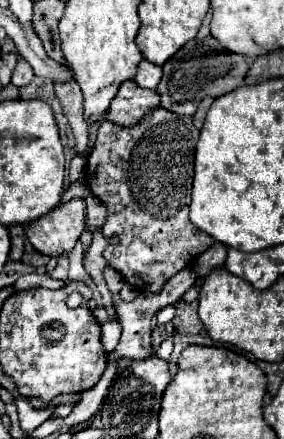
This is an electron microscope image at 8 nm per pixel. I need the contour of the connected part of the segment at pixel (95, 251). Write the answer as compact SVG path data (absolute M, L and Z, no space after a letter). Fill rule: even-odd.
M96 231L96 233L94 233L94 239L92 239L92 245L90 245L88 253L86 253L86 271L90 273L90 277L94 279L94 283L96 283L98 291L100 291L100 295L102 295L100 305L104 305L104 307L106 307L109 318L114 318L117 315L112 303L110 303L108 287L106 287L104 277L102 277L102 271L104 271L104 267L106 267L106 259L102 257L104 247L106 247L106 241L102 239L102 233L100 233L100 231Z

